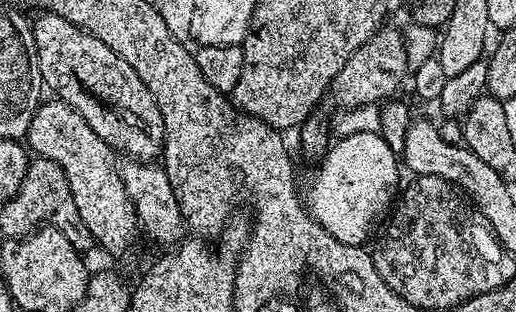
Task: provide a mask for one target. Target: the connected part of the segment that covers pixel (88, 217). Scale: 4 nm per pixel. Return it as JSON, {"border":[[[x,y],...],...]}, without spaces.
{"border":[[[59,101],[51,102],[41,102],[36,108],[26,136],[27,146],[37,156],[54,161],[66,173],[74,205],[78,205],[78,217],[82,217],[82,225],[90,229],[93,240],[112,255],[124,255],[136,239],[138,220],[132,198],[124,191],[118,163],[112,160],[114,152],[86,121],[82,121],[73,107]]]}

